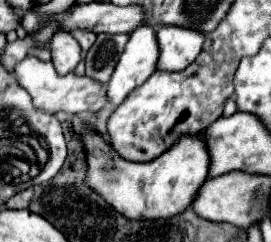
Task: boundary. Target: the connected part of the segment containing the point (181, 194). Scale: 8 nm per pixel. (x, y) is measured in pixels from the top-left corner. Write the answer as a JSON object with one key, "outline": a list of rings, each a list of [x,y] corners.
{"outline":[[[94,124],[82,128],[82,144],[86,152],[86,186],[102,196],[116,212],[128,220],[158,220],[172,218],[192,204],[196,188],[208,174],[208,152],[202,132],[196,136],[182,136],[168,152],[150,162],[124,160],[108,140],[100,136]]]}

